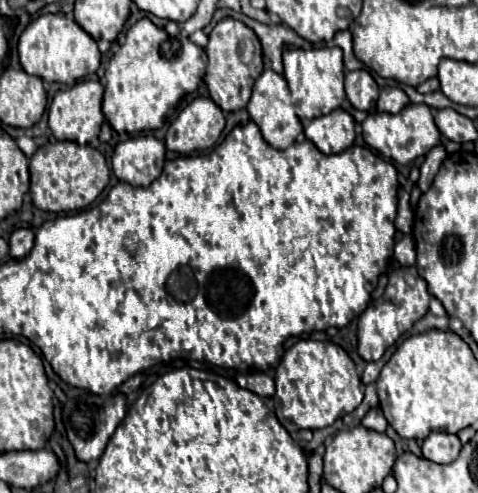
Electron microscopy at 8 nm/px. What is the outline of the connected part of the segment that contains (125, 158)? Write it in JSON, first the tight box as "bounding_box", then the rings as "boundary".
{"bounding_box":[111,135,165,187],"boundary":[[[139,135],[119,143],[111,157],[113,173],[119,181],[135,187],[149,187],[165,163],[165,145],[153,135]]]}

